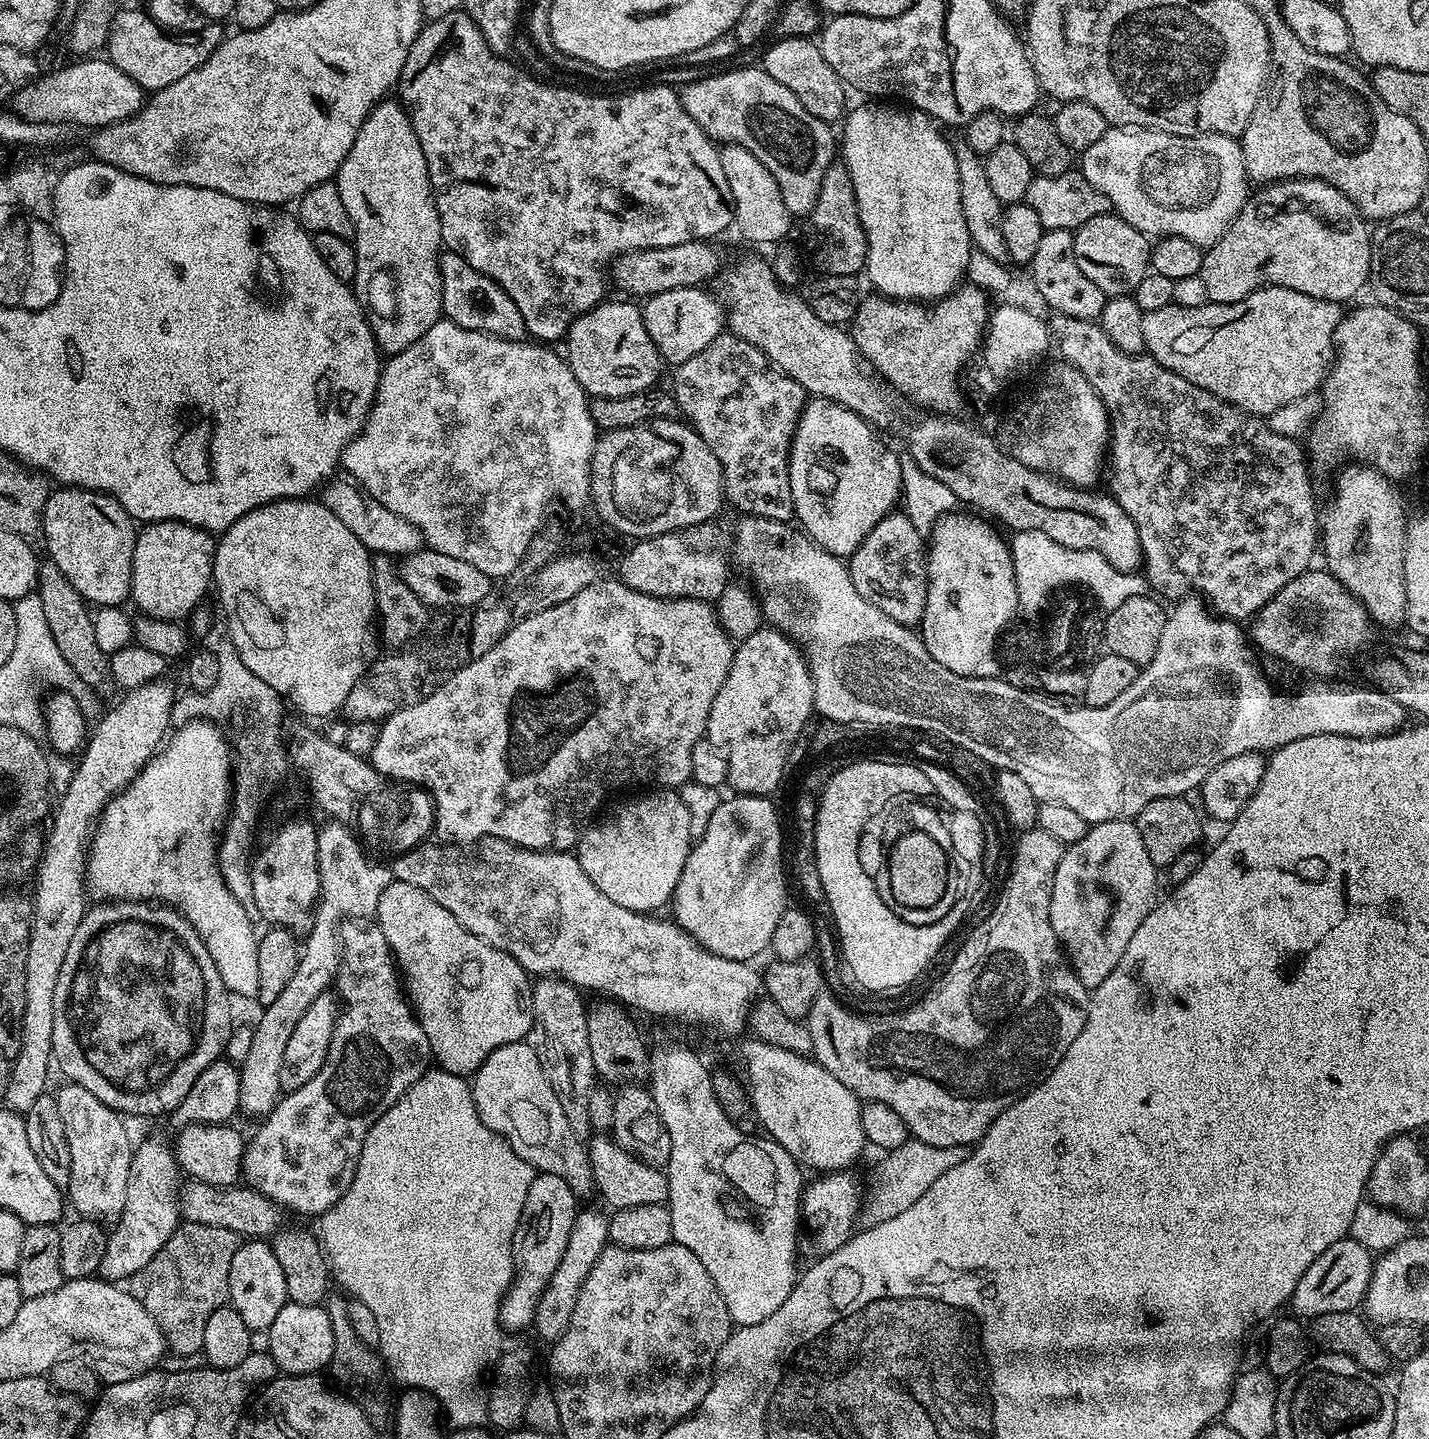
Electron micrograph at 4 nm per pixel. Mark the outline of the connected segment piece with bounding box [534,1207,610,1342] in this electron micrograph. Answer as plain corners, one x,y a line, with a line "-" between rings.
581,1207
574,1218
574,1226
570,1230
570,1238
566,1242
566,1254
562,1254
562,1262
558,1262
558,1270
554,1270
554,1278
546,1286
542,1298
536,1307
534,1329
547,1342
555,1342
568,1329
570,1318
574,1314
574,1306
578,1302
578,1294
598,1258
609,1247
607,1215
603,1216
596,1208

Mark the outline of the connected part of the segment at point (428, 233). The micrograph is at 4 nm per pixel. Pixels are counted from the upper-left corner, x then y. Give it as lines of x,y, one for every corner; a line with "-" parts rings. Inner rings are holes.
385,98
373,108
362,122
354,138
354,146
350,146
334,182
338,186
338,194
342,194
342,206
346,206
350,222
354,222
358,258
354,291
381,353
389,357
397,356
406,350
406,346
414,346
414,342
418,342
430,326
437,324
444,310
440,277
441,224
436,209
436,194
432,191
426,154
422,154
418,134
414,134
412,119
403,104

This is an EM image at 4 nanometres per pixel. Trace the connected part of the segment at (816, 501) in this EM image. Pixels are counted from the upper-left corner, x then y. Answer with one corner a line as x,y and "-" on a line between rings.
809,399
805,403
804,409
800,411
800,417
797,420
796,433
793,435
792,448
789,450
789,478
790,487
793,491
793,502
795,506
795,519
800,520
799,527
806,533
808,539
815,540
819,548
824,548
830,554
841,558
850,558
862,546
866,534
874,530
874,526
888,516
901,503
900,499
900,482
902,474
900,470
900,456
892,453
882,441
876,436
872,425
868,424
858,414
846,410
841,404
836,404
833,400

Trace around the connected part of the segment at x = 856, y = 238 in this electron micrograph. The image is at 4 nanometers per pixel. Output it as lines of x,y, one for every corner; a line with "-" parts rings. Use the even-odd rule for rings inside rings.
833,162
826,170
826,178
822,178
822,190
818,190
818,202
814,202
814,210
806,218
806,224
808,224
808,233
804,236
805,242
808,243
806,256
809,261
812,259
817,273
825,276
856,276
865,271
868,263
866,234
858,218
854,186
843,163

